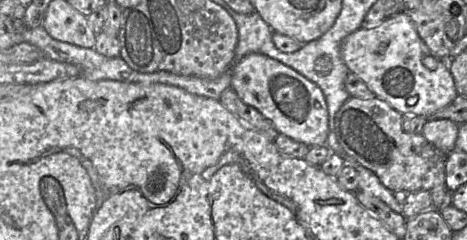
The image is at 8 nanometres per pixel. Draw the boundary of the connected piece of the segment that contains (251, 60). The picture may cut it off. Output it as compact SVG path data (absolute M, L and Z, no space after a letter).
M251 53L233 64L230 87L244 103L257 109L269 120L279 134L283 134L309 147L327 145L329 118L323 92L315 83L309 81L292 68L266 55Z

